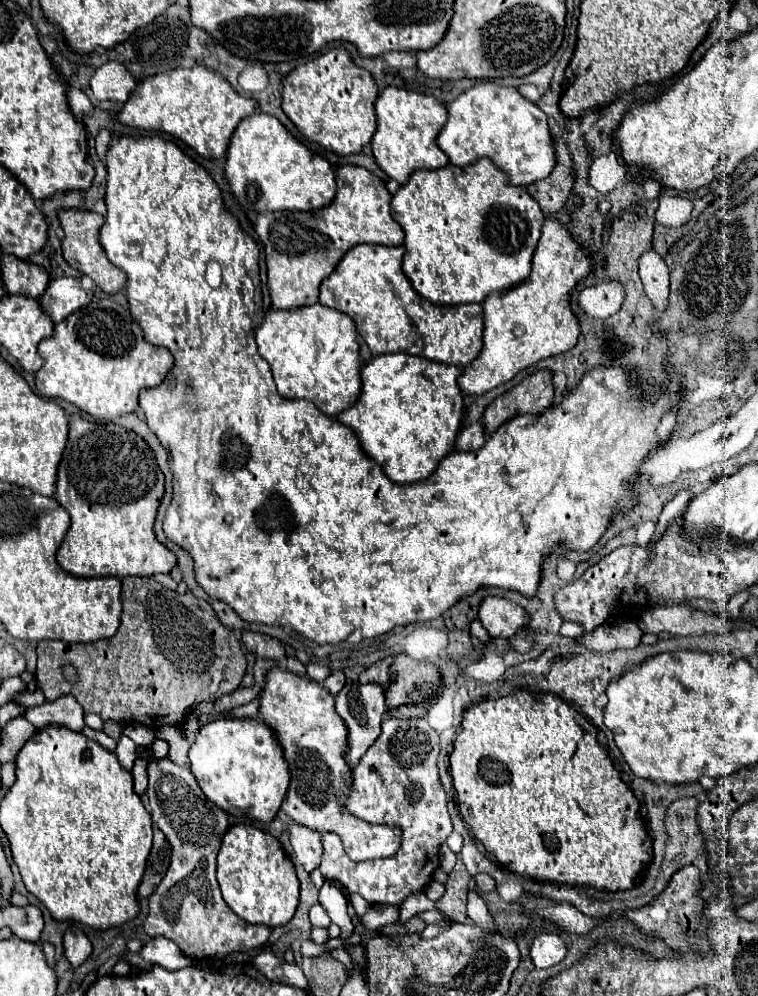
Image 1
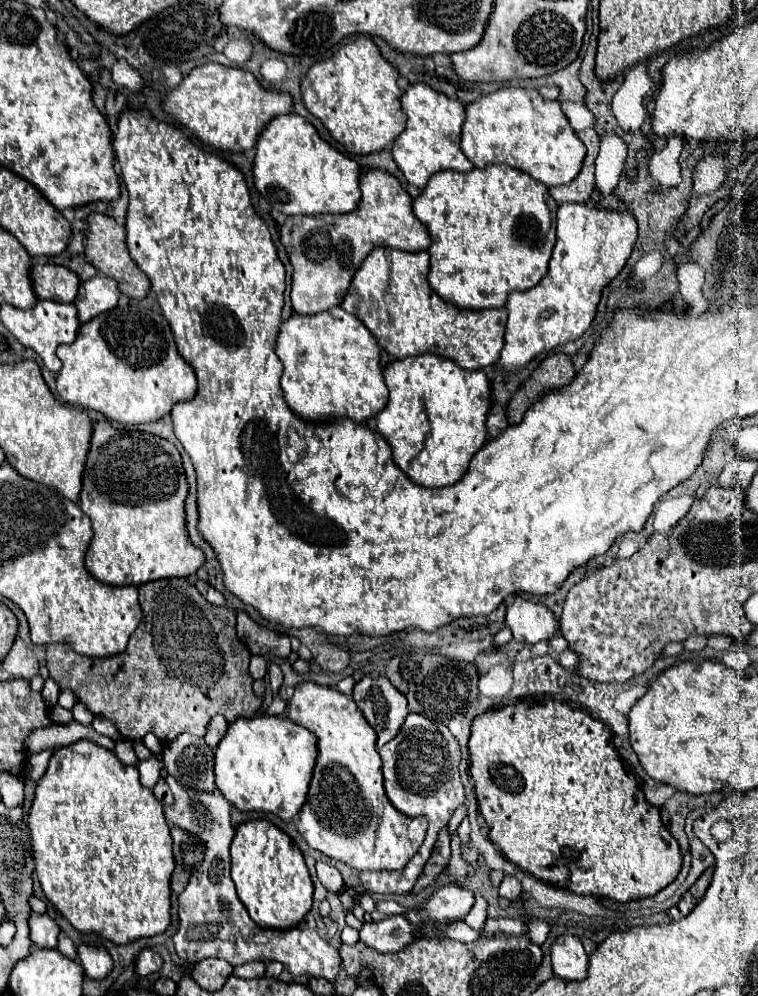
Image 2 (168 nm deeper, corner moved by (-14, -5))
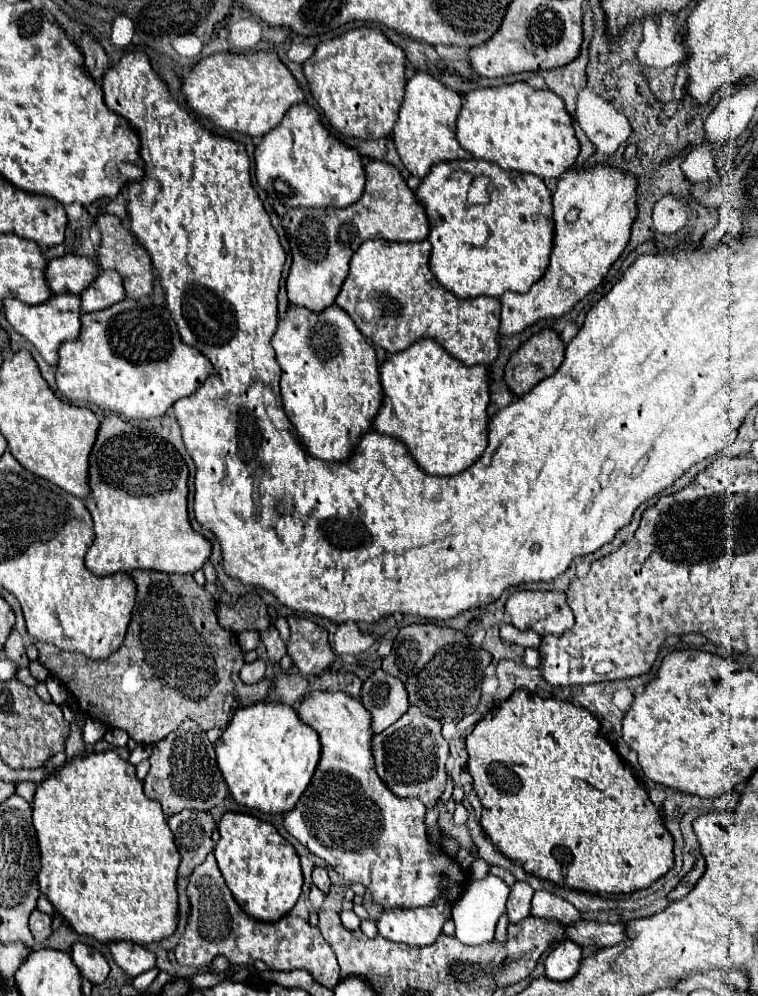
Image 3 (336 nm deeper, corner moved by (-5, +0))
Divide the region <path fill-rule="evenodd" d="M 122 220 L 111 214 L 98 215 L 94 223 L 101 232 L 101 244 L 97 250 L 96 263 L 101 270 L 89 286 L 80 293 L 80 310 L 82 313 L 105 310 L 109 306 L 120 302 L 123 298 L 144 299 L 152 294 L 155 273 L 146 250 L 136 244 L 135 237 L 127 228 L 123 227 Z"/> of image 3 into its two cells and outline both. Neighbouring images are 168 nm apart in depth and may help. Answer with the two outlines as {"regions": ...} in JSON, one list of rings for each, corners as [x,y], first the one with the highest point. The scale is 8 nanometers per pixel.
{"regions":[[[[111,214],[98,215],[94,223],[101,232],[101,244],[97,250],[96,263],[103,270],[115,270],[121,276],[125,295],[131,299],[144,299],[152,294],[155,273],[146,250],[136,244],[135,237],[127,228],[123,227],[122,220]]],[[[101,269],[89,286],[80,293],[80,297],[82,313],[97,312],[113,306],[126,298],[121,276],[115,270]]]]}

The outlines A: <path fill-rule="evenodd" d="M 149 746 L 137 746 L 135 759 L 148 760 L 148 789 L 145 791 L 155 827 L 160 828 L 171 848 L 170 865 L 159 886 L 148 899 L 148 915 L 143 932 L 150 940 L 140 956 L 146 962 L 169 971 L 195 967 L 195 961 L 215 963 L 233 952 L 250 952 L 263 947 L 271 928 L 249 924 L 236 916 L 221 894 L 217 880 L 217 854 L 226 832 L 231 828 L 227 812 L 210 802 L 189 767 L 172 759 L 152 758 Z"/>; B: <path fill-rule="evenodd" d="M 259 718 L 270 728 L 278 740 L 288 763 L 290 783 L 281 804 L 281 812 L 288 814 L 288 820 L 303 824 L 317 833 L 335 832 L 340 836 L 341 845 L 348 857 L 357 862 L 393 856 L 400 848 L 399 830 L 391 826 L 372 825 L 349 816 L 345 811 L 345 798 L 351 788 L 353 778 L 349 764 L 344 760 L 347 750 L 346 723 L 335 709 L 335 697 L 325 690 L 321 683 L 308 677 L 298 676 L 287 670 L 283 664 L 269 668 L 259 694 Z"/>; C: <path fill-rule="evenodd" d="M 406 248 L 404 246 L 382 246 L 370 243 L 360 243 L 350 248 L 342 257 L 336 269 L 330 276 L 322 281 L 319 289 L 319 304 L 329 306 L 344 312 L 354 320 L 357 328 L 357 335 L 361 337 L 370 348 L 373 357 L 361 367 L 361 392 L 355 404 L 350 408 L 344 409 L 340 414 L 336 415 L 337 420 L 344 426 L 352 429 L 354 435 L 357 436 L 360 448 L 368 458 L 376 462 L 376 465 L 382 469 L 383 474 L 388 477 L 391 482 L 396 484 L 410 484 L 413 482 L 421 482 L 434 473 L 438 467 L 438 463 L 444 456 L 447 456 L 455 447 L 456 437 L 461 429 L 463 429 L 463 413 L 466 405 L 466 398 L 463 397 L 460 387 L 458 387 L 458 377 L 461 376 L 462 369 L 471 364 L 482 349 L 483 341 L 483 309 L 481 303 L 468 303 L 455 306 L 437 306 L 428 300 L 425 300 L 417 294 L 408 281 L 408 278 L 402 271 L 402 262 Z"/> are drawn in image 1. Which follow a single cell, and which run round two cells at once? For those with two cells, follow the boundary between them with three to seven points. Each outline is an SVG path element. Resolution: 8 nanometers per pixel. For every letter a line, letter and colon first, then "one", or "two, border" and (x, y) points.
A: two, border (151, 938), (162, 935), (173, 942), (194, 961)
B: one
C: two, border (373, 357), (403, 350), (442, 363), (451, 363), (461, 369)

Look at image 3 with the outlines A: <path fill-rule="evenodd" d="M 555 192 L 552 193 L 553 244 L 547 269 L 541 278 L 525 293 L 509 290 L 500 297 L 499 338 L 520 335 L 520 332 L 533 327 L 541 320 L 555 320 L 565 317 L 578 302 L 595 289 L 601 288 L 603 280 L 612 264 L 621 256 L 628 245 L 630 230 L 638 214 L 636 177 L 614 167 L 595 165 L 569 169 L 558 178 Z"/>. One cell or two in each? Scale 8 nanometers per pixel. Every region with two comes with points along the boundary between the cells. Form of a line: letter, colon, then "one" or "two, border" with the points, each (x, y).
A: one

